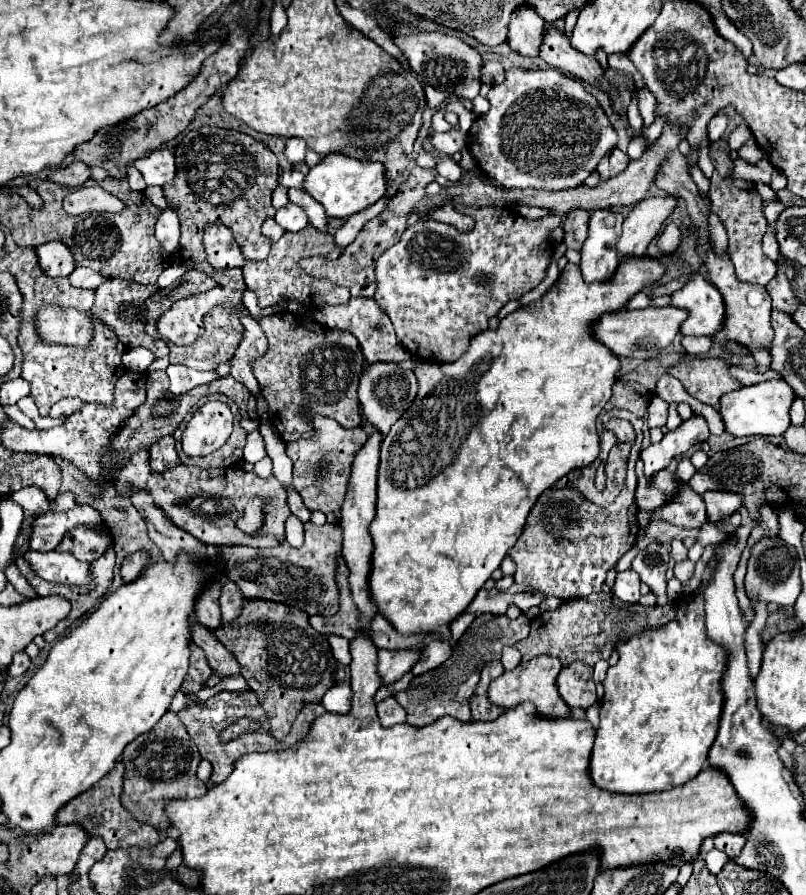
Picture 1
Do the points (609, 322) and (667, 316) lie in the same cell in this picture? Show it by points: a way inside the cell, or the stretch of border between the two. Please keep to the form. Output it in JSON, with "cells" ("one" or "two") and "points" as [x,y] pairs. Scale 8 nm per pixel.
{"cells":"one","points":[[639,324]]}

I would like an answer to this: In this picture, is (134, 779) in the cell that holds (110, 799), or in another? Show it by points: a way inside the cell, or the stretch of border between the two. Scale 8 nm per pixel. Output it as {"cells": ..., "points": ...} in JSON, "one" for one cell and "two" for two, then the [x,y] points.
{"cells":"two","points":[[120,760],[125,767],[125,775],[123,776],[124,792],[121,798],[122,805],[143,824]]}

